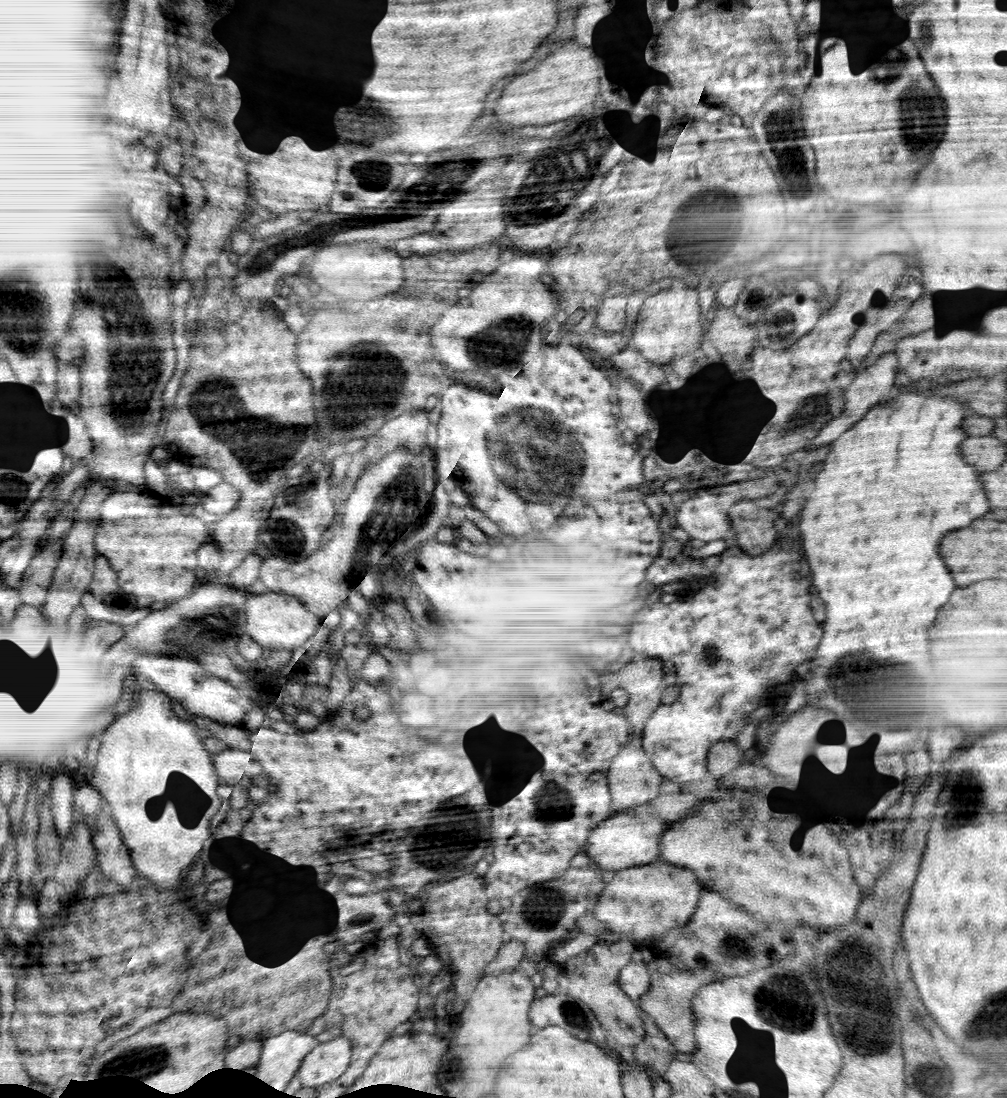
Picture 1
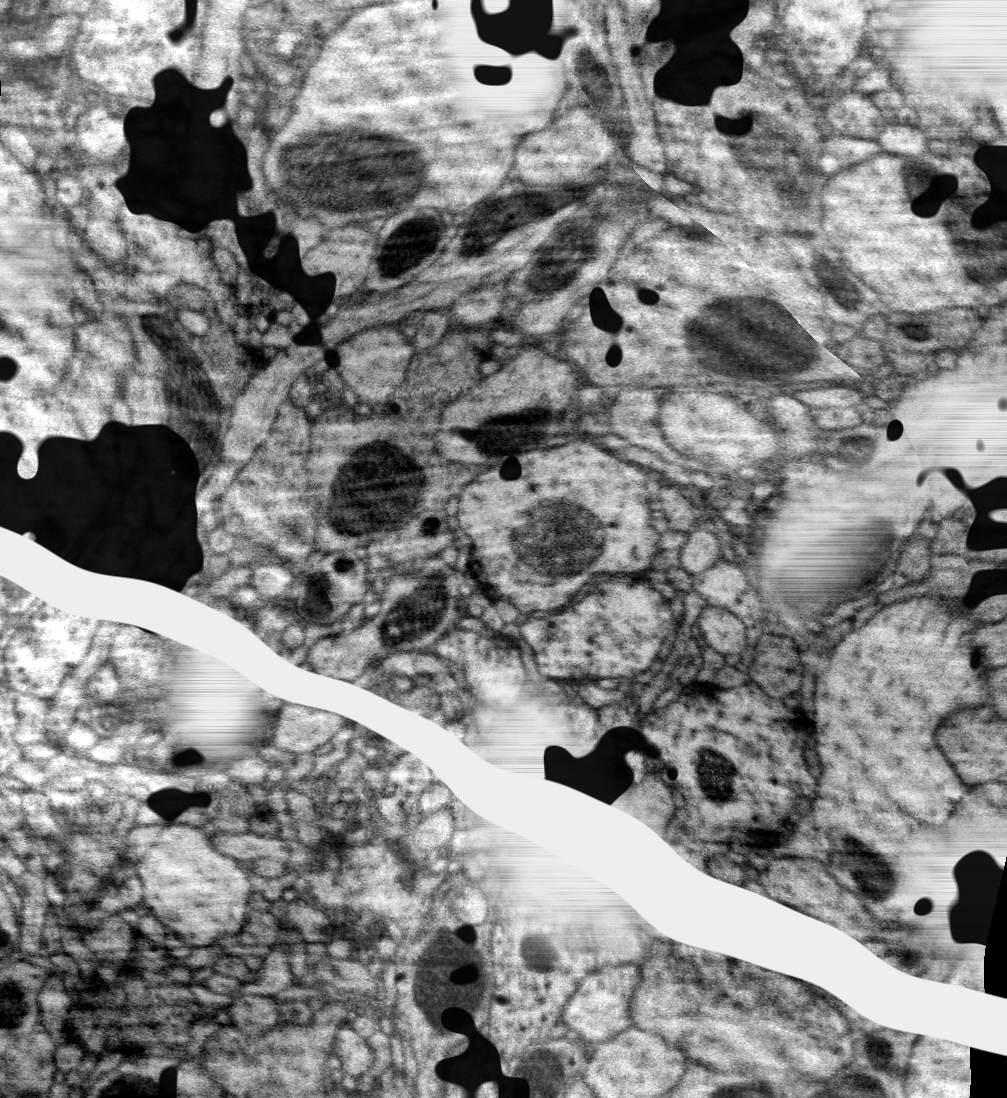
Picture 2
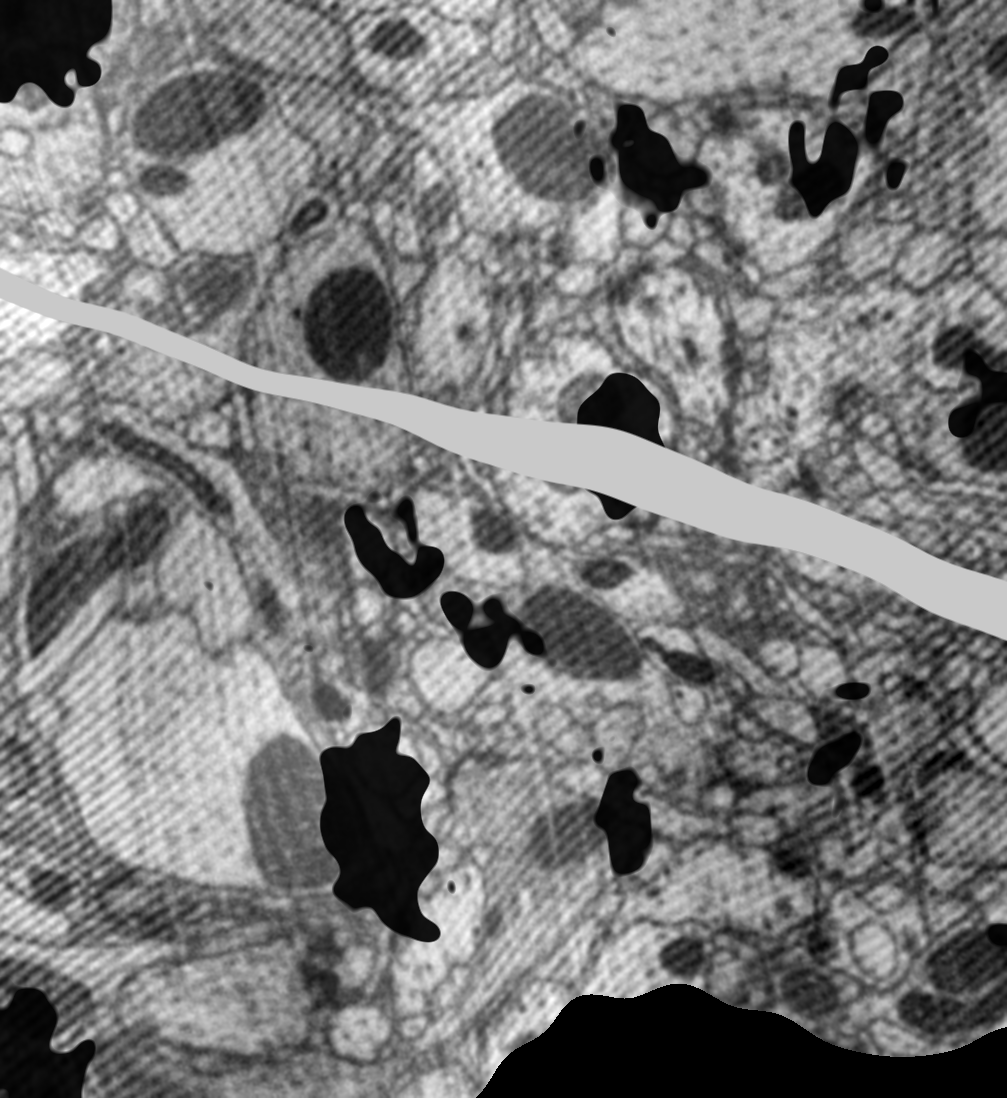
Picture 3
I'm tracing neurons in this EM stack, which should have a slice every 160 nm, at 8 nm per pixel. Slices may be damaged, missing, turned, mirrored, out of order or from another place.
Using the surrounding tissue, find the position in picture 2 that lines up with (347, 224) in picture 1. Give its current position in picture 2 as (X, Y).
(385, 292)

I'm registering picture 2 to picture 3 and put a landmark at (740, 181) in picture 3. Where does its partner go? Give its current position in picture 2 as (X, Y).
(727, 725)

